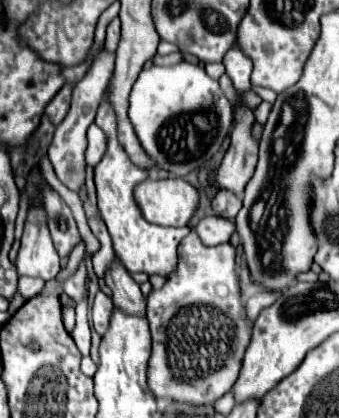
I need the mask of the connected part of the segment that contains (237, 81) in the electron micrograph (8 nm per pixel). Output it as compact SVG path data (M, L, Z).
M238 45L228 49L228 53L224 55L222 63L226 65L226 75L232 79L232 85L234 85L238 95L252 91L252 81L250 81L252 61L248 59L248 55L244 55L240 51Z

